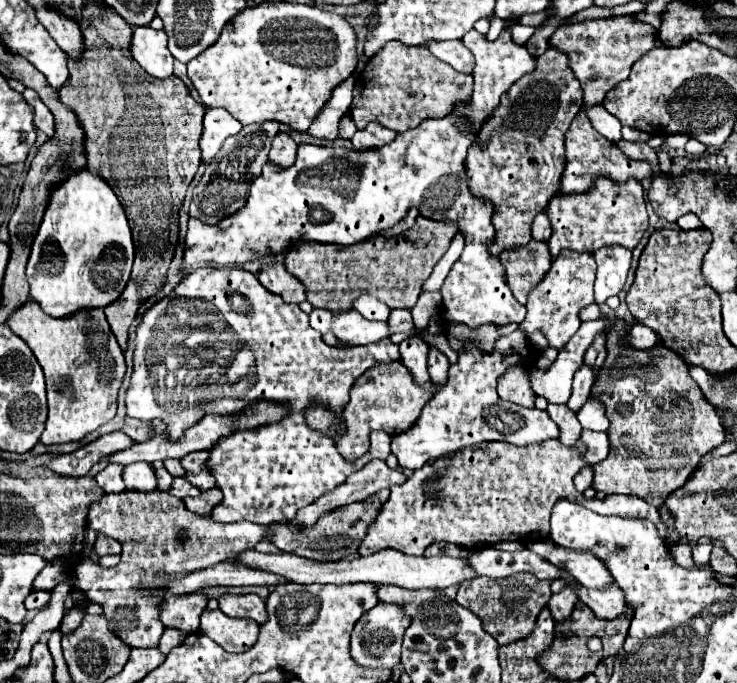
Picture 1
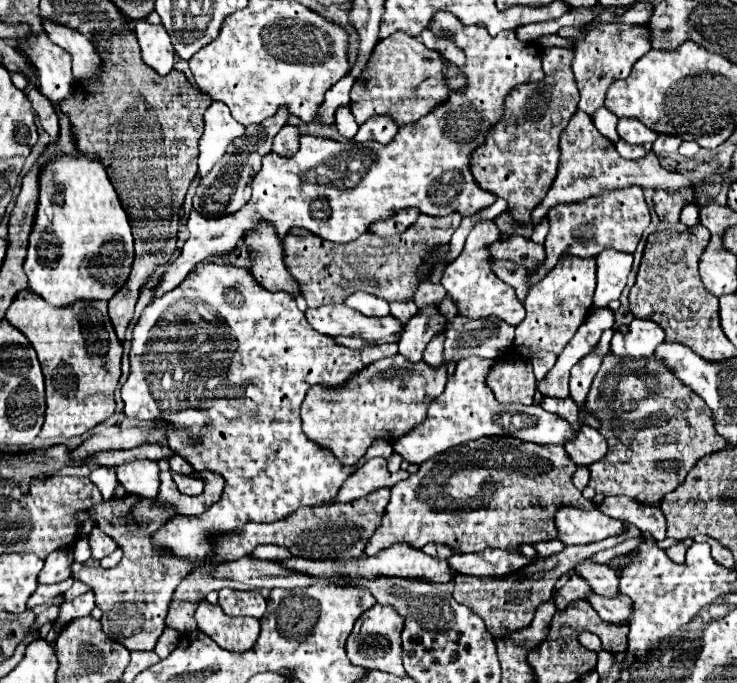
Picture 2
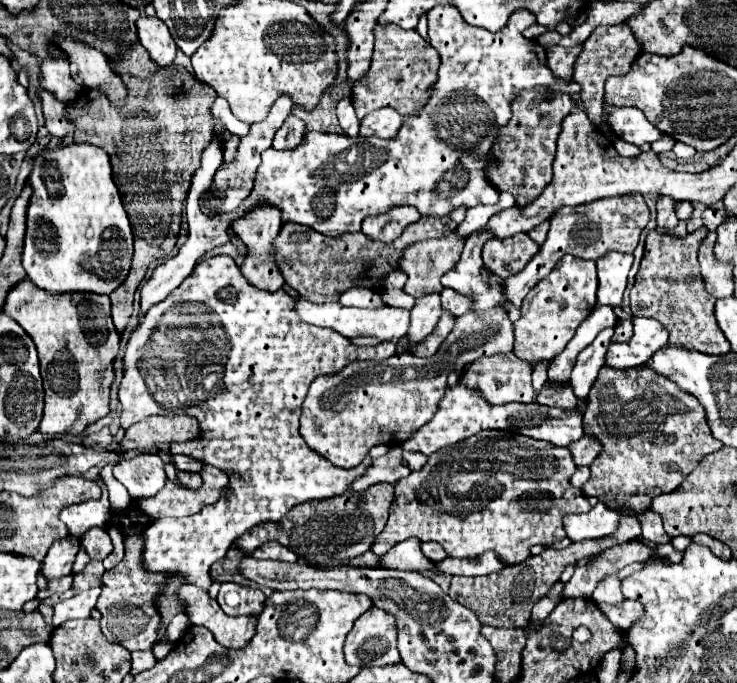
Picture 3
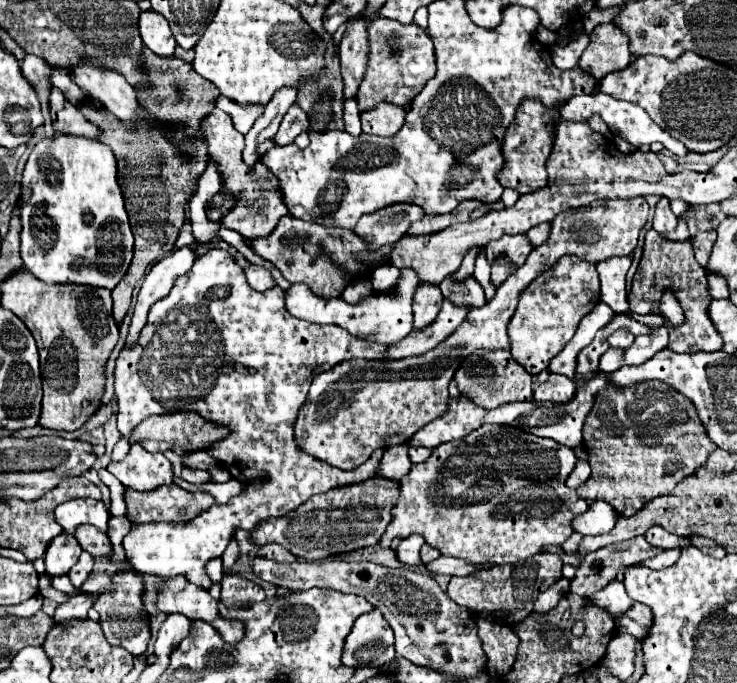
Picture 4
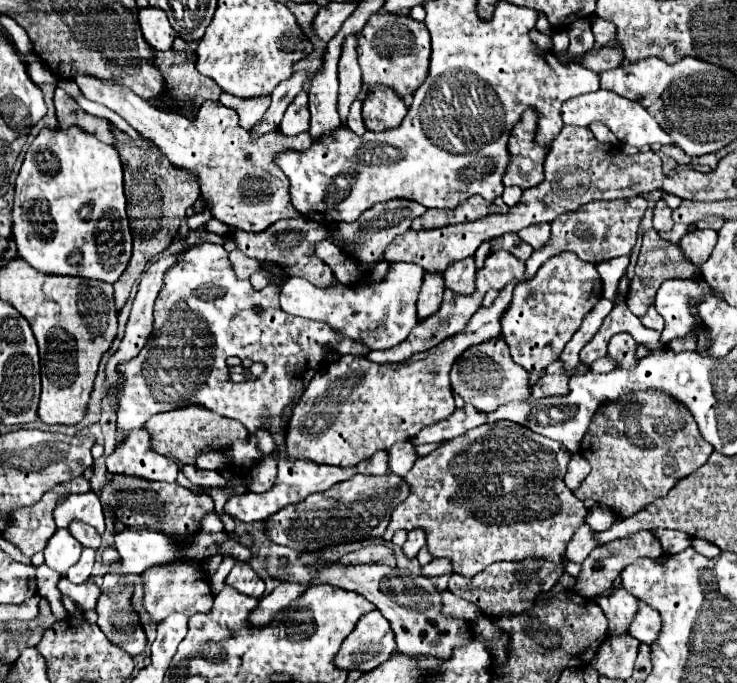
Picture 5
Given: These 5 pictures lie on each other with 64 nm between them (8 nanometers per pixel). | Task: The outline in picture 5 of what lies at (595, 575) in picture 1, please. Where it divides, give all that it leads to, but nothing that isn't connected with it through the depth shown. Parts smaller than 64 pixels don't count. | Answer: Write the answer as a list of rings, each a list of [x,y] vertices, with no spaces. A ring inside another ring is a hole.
[[[620,588],[610,598],[600,598],[598,606],[608,618],[608,634],[628,636],[628,628],[638,612],[638,600]]]

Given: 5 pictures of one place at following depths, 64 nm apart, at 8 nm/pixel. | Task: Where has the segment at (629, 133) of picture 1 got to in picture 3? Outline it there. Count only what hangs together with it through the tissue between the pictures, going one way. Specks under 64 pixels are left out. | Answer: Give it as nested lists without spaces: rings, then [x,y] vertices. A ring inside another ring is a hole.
[[[604,102],[604,110],[606,110],[608,126],[612,128],[612,132],[616,132],[618,138],[634,146],[644,146],[664,136],[654,124],[650,124],[650,120],[644,116],[640,108],[614,106]]]

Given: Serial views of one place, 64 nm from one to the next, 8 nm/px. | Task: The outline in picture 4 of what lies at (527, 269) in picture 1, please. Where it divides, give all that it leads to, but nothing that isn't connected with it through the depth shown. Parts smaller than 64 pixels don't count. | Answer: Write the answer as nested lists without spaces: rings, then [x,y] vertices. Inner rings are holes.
[[[524,234],[514,236],[502,236],[500,240],[492,240],[486,244],[486,256],[488,262],[492,262],[500,252],[504,252],[514,264],[524,264],[528,252],[532,252],[532,244],[528,244],[528,238]]]

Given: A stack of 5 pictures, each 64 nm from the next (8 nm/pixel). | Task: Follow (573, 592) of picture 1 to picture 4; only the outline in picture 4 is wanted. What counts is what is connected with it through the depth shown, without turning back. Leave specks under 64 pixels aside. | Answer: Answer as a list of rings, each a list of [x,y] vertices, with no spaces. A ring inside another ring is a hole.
[[[644,535],[632,540],[610,544],[596,552],[588,552],[584,562],[578,566],[576,576],[572,578],[570,590],[584,598],[594,598],[596,592],[606,588],[620,570],[650,558],[662,552],[662,548],[651,546]]]

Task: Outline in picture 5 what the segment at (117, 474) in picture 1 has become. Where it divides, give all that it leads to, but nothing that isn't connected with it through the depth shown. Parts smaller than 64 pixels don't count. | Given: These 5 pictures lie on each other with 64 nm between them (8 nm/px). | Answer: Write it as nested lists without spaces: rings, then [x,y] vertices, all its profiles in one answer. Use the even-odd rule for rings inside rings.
[[[96,492],[70,494],[68,500],[56,506],[53,512],[54,521],[58,528],[68,528],[70,522],[79,520],[94,526],[100,534],[104,534],[104,510],[96,496]]]

